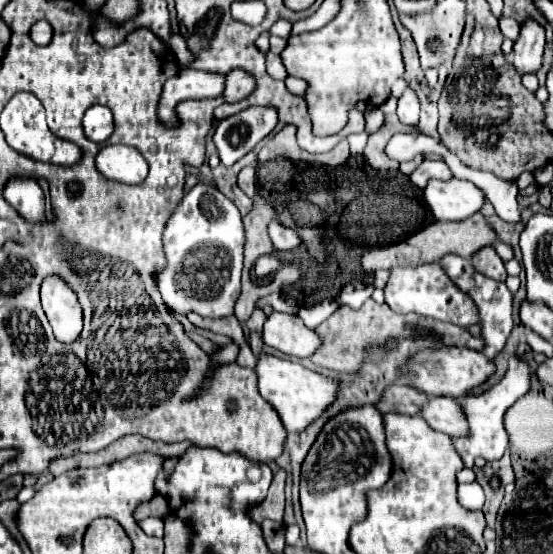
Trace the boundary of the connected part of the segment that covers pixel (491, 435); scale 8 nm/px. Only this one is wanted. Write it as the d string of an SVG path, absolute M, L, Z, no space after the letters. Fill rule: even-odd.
M517 359L507 369L507 375L497 385L493 385L491 389L487 389L487 391L483 391L479 395L471 395L469 393L465 397L455 399L461 405L461 409L465 409L465 419L469 421L469 437L451 437L453 447L461 455L465 467L473 469L473 463L475 463L477 457L483 457L485 461L497 461L497 459L503 457L503 453L509 447L509 437L507 437L505 427L503 427L503 417L505 417L507 409L521 395L527 393L527 389L529 389L529 377L531 377L531 371L529 371L527 363L523 363L521 359Z

